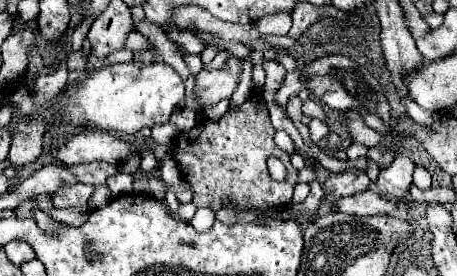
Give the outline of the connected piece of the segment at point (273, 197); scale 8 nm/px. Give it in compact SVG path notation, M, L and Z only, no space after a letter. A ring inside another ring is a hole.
M247 99L241 107L227 111L219 121L203 121L191 131L177 135L173 155L179 163L181 175L193 185L193 203L197 207L221 209L223 199L247 209L283 207L291 201L297 183L297 169L291 165L289 155L273 141L275 129L271 127L269 113L257 109L255 99ZM275 155L287 167L287 179L277 183L269 177L267 159Z

